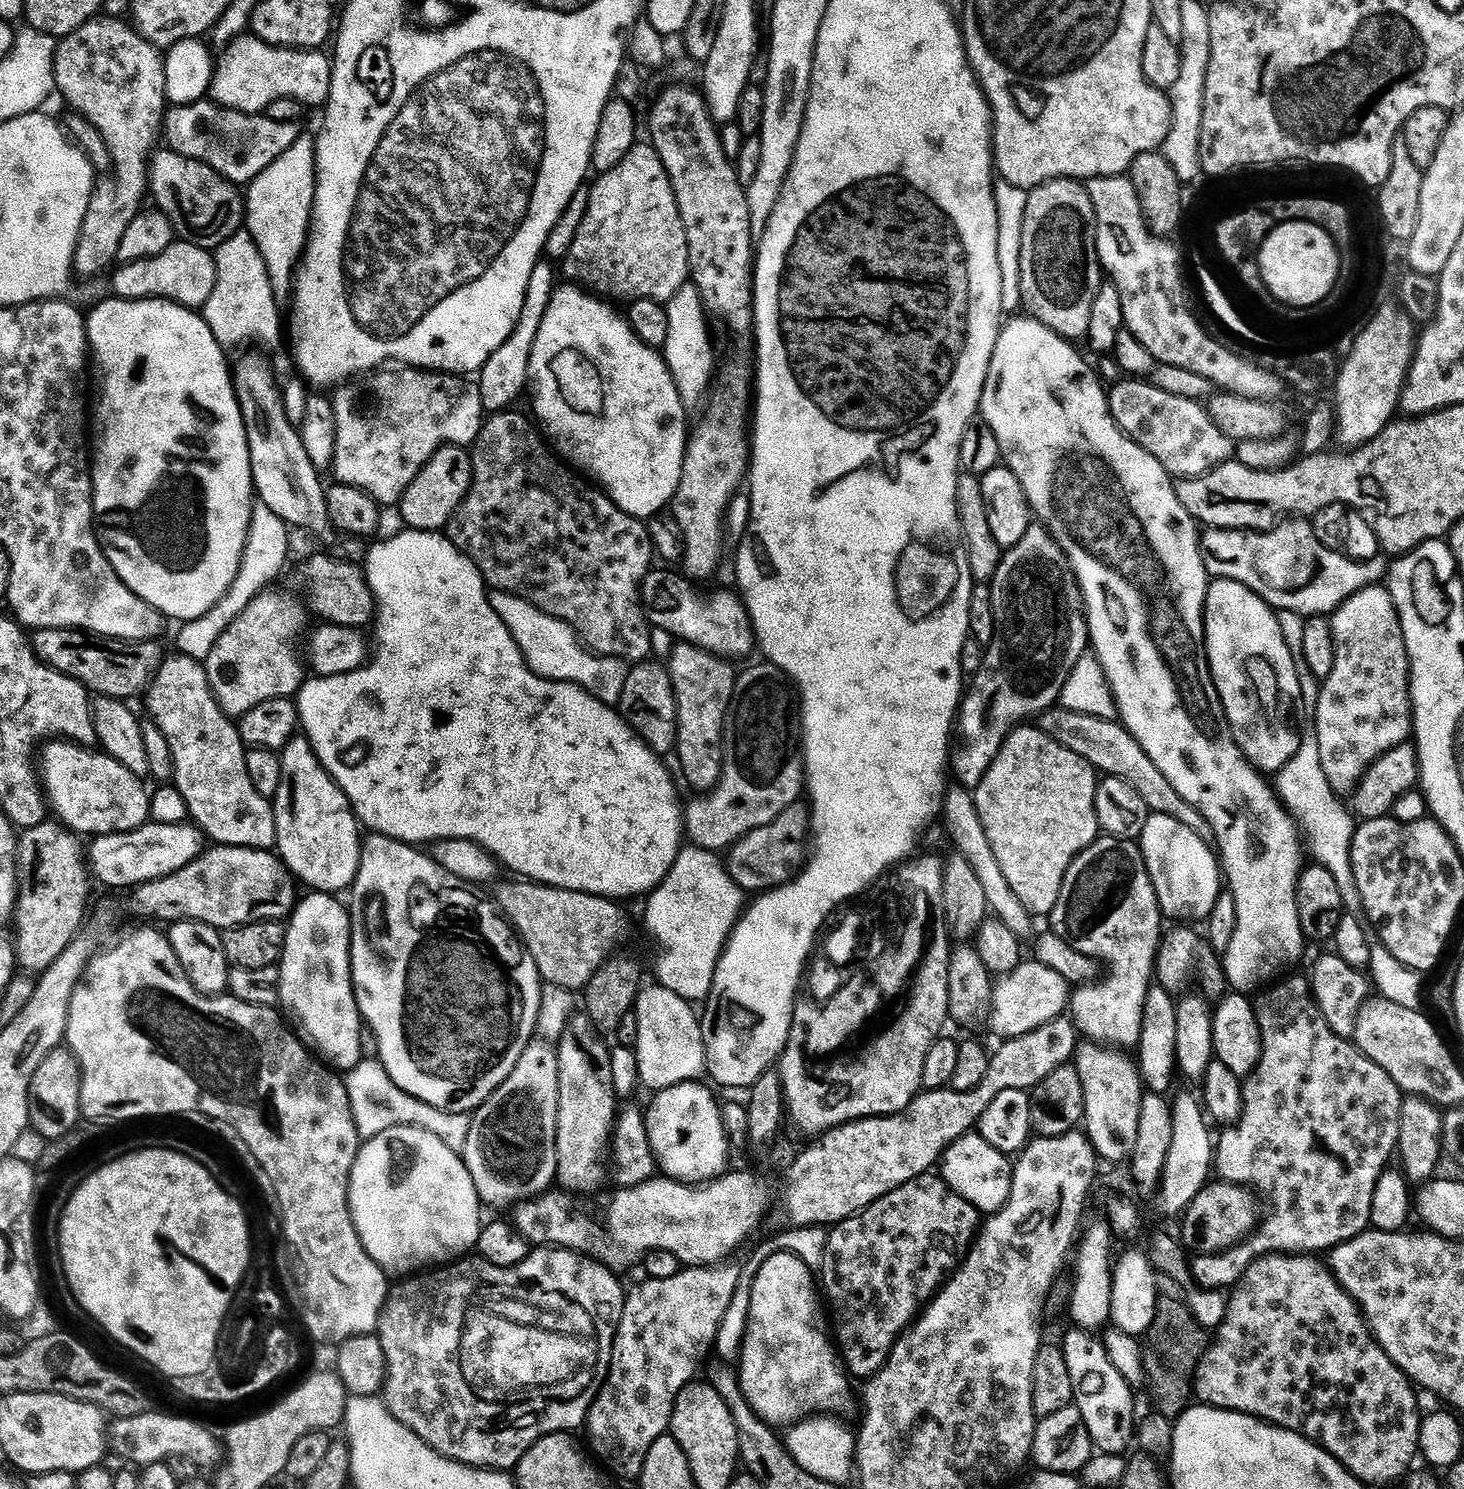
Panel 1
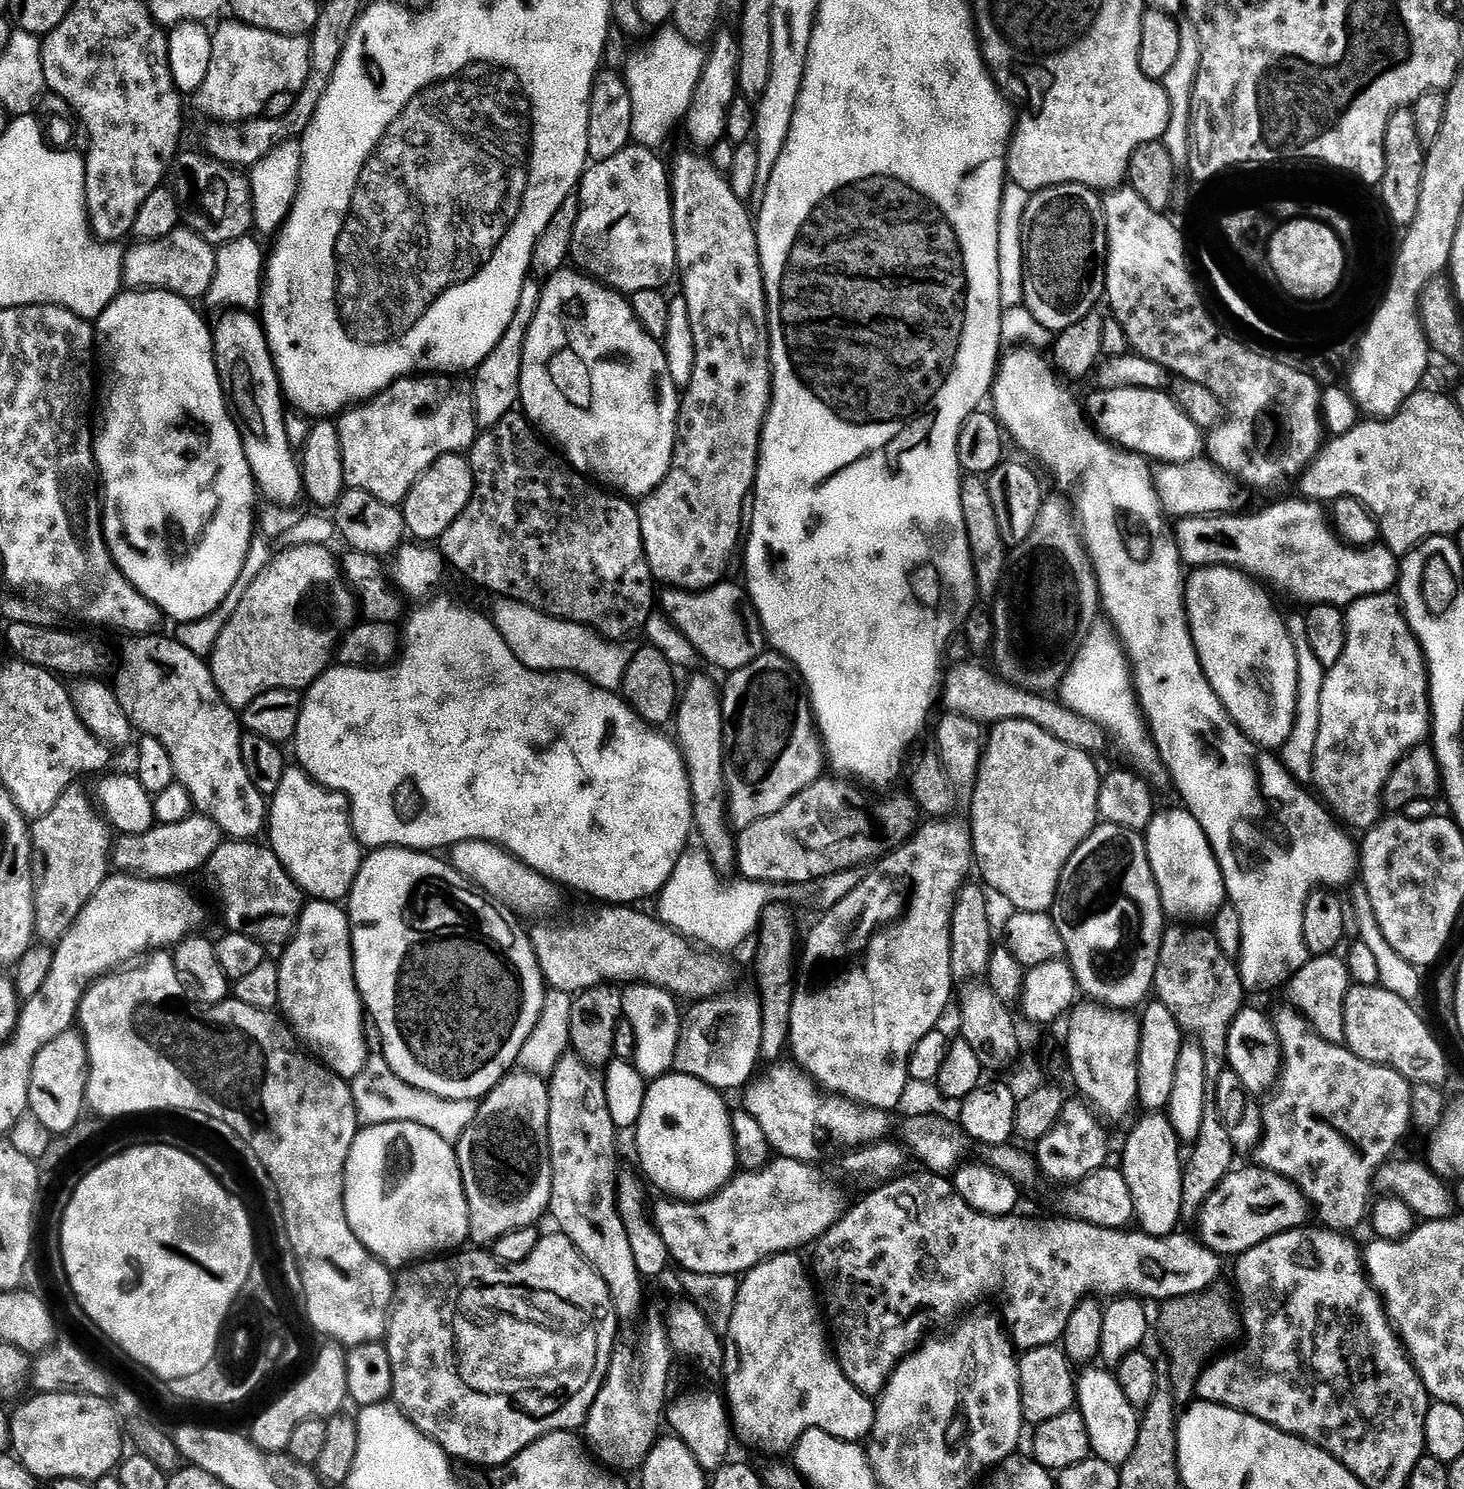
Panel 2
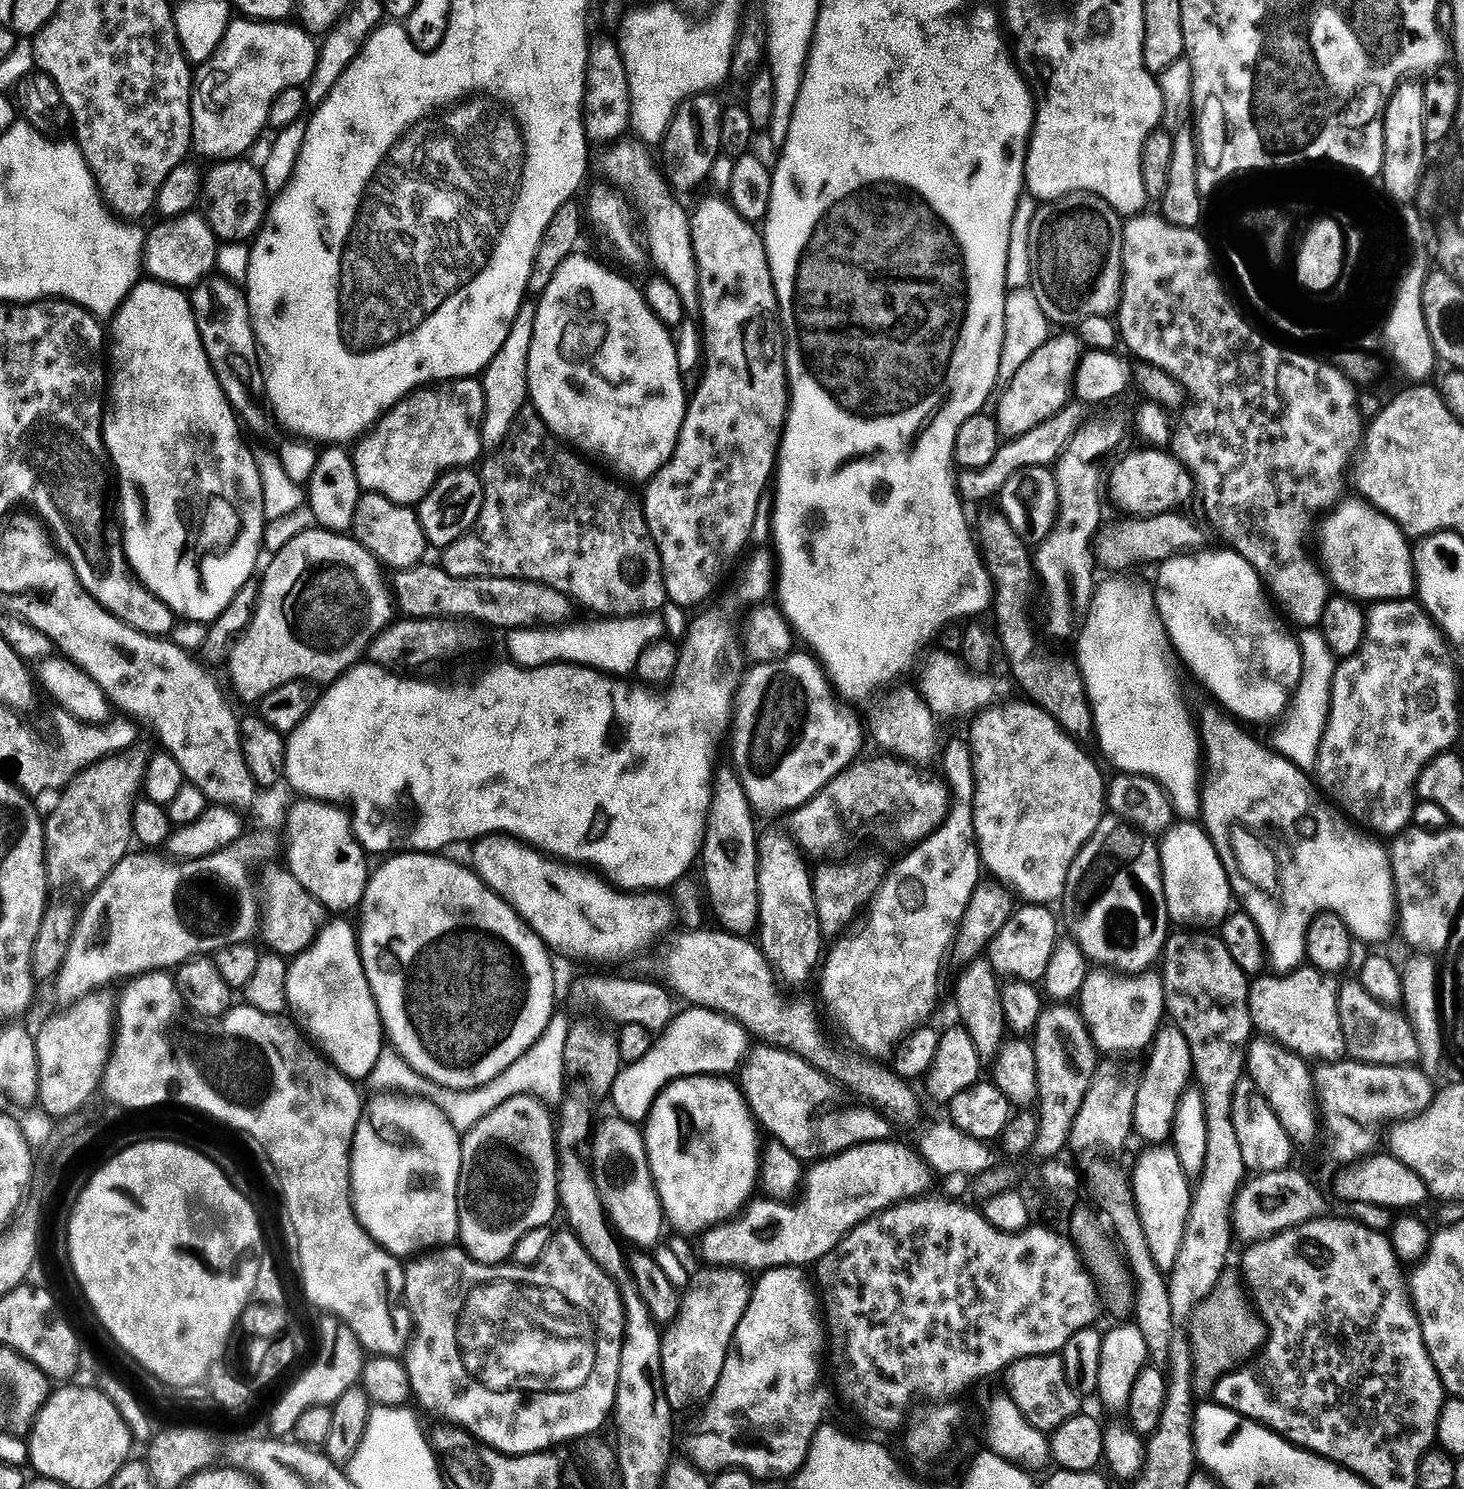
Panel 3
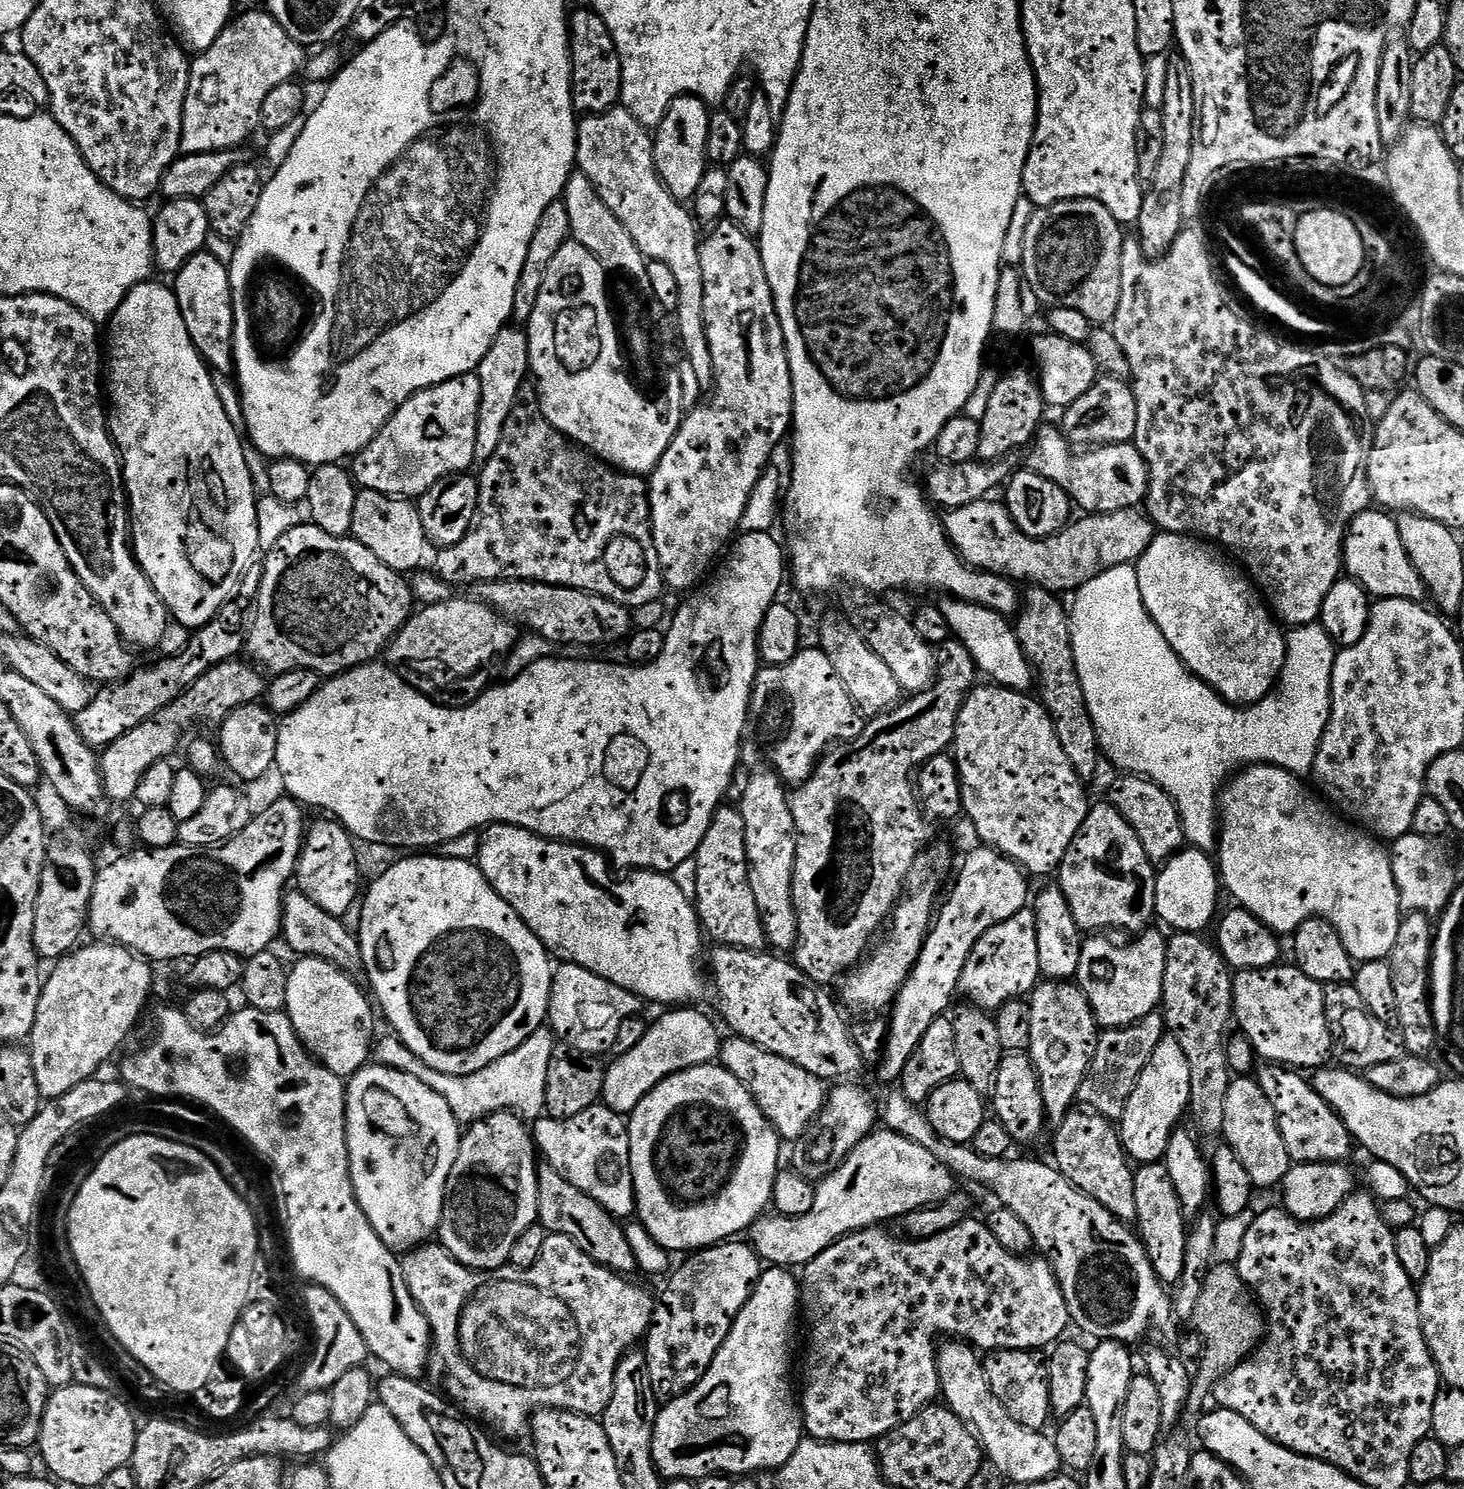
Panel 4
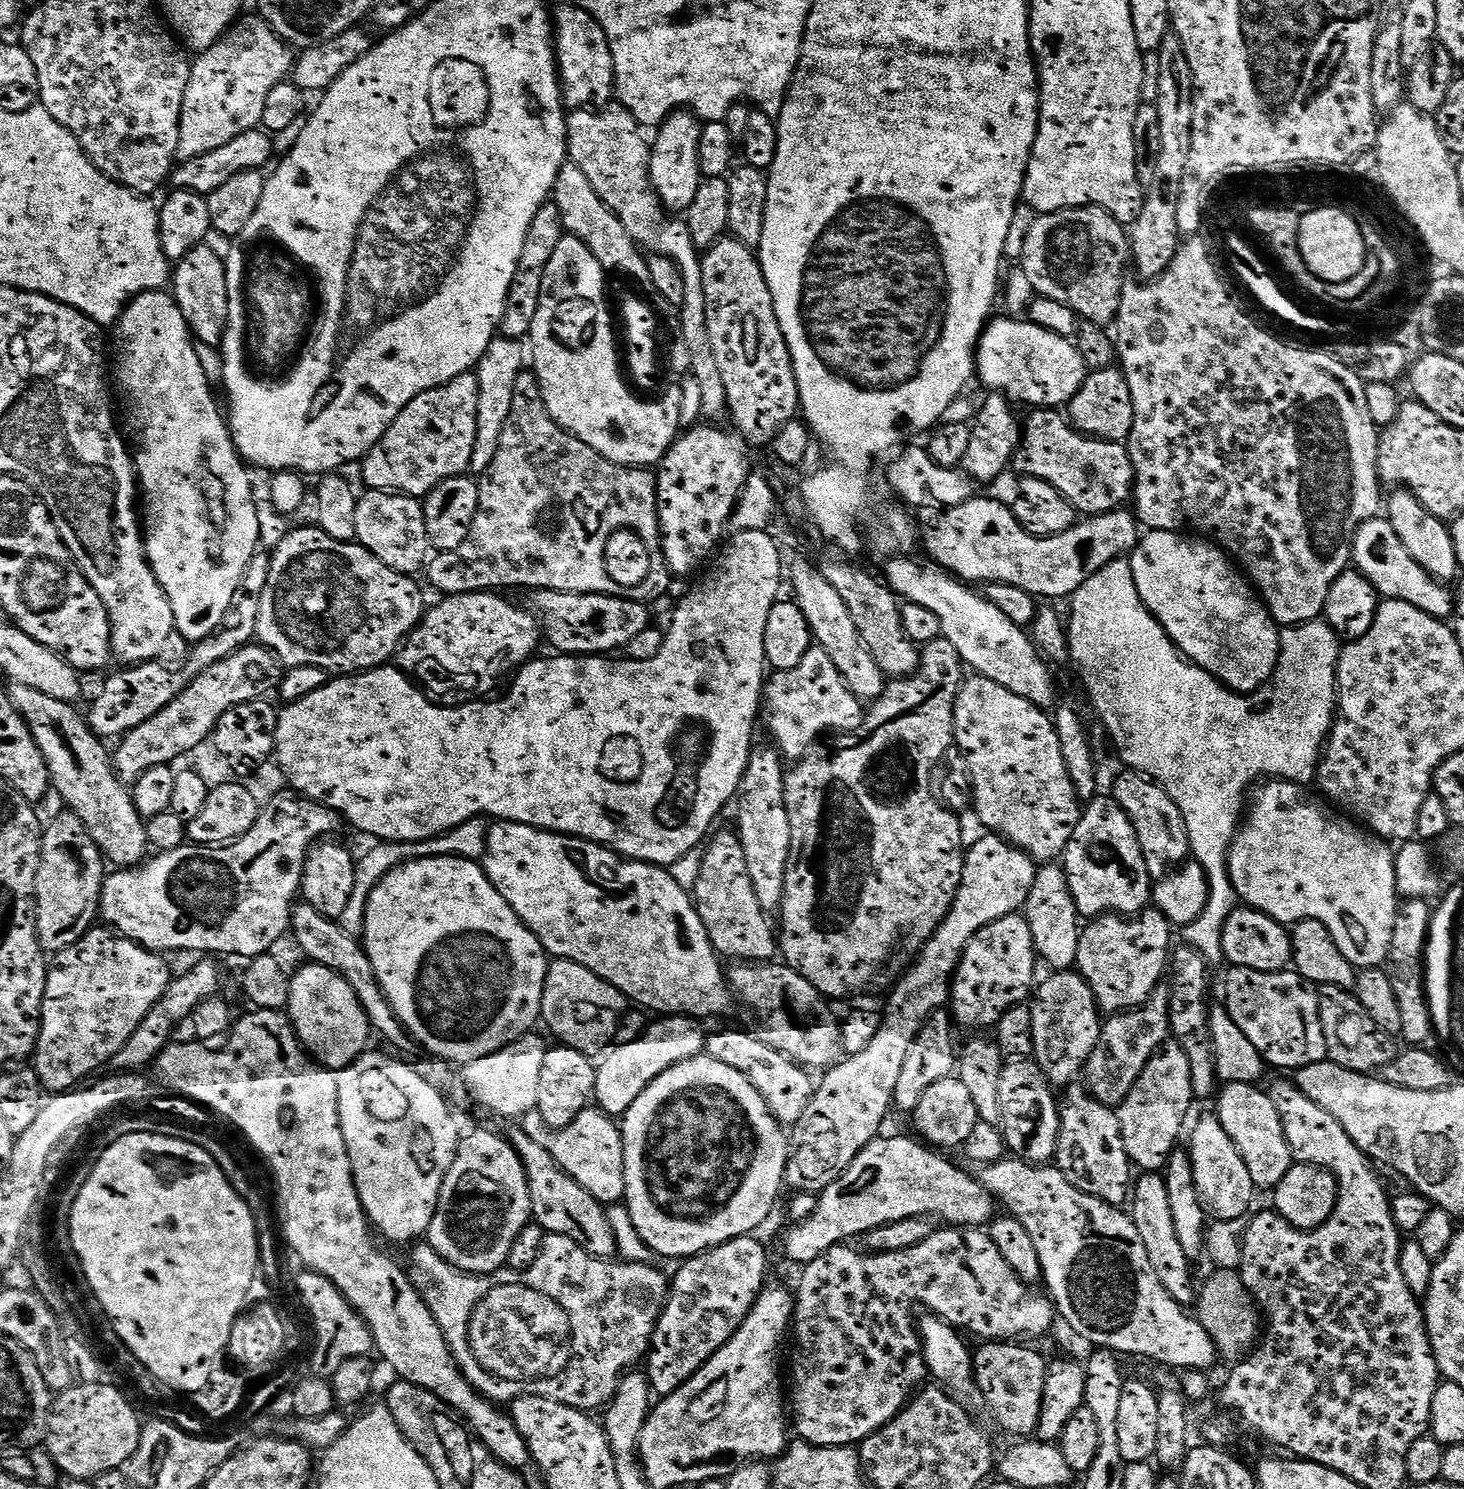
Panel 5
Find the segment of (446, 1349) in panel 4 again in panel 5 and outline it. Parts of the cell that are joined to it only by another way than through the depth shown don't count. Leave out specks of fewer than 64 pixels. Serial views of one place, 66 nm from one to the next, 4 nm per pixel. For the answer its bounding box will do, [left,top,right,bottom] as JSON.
[406,1242,506,1401]

